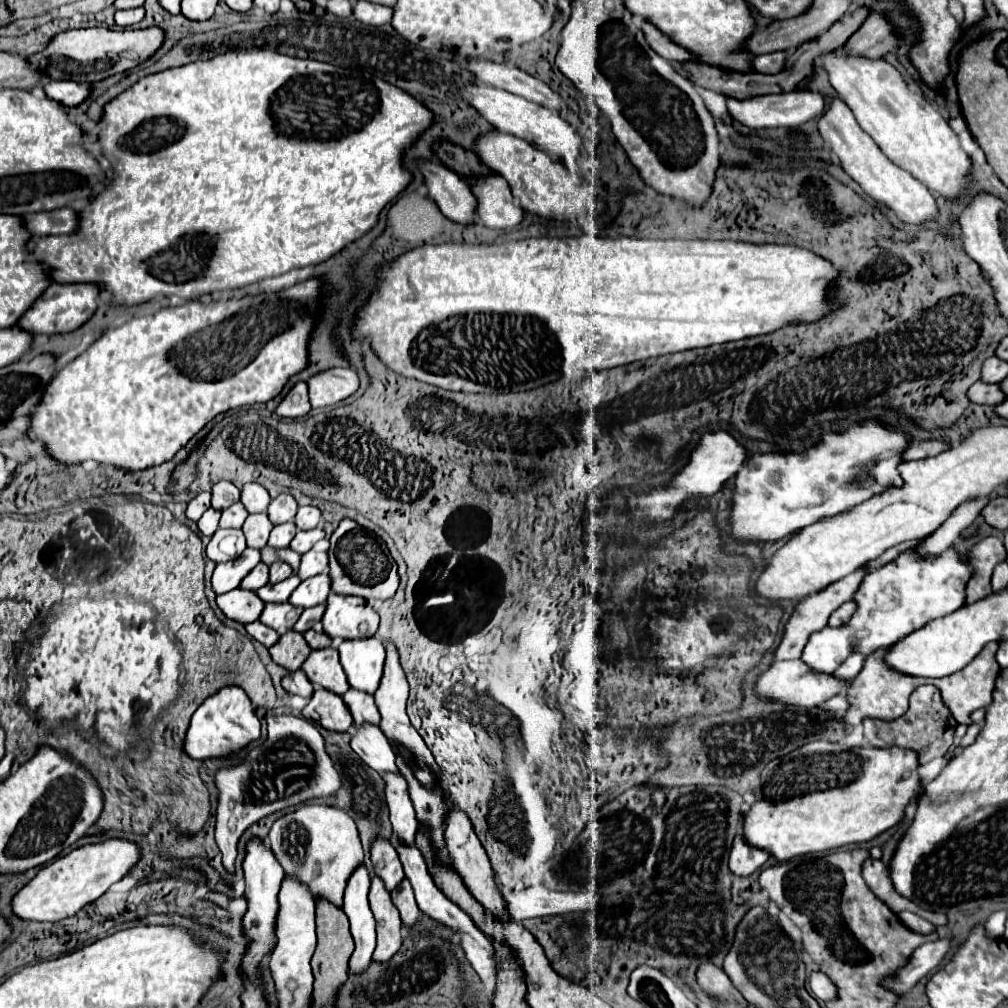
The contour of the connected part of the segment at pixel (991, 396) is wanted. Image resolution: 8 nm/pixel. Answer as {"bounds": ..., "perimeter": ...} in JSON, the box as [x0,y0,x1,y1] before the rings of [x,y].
{"bounds":[969,382,1007,406],"perimeter":[[[975,382],[969,390],[969,400],[975,404],[987,404],[997,406],[1007,398],[1007,394],[999,388],[999,384],[987,384],[987,382]]]}

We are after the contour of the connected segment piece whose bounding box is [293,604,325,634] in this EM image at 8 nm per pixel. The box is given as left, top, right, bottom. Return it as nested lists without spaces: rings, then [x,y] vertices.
[[[321,604],[321,606],[313,606],[313,608],[305,608],[293,630],[303,634],[303,632],[319,626],[319,622],[321,622],[321,618],[323,618],[323,612],[325,612],[325,606],[323,606],[323,604]]]

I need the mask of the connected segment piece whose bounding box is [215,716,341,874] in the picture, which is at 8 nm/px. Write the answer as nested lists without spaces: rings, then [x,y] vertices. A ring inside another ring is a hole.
[[[269,716],[267,740],[247,754],[247,760],[233,768],[223,768],[215,774],[219,788],[215,840],[223,854],[223,866],[229,874],[235,872],[237,842],[243,832],[257,820],[289,806],[313,798],[327,798],[339,790],[339,770],[327,756],[325,740],[317,726],[297,716]],[[295,766],[295,774],[293,772]]]

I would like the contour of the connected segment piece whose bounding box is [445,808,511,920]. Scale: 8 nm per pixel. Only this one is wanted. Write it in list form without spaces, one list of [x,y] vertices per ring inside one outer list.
[[[451,808],[449,816],[447,816],[445,840],[447,840],[447,848],[449,848],[449,854],[451,854],[451,860],[453,860],[453,868],[461,876],[461,880],[467,886],[467,890],[471,892],[471,896],[487,910],[487,914],[495,916],[495,920],[511,920],[509,912],[505,908],[505,900],[503,900],[503,896],[501,896],[501,892],[497,888],[495,874],[493,874],[491,864],[489,864],[489,858],[487,858],[483,846],[479,846],[479,838],[475,836],[473,826],[471,826],[471,822],[467,820],[467,816],[463,812],[455,812]]]

